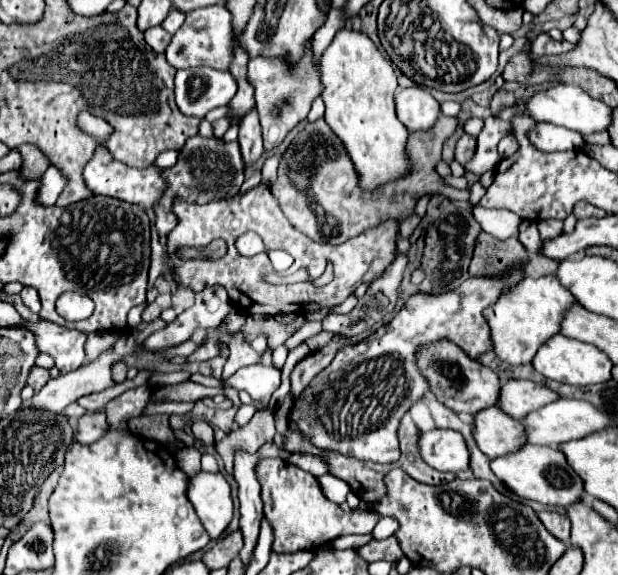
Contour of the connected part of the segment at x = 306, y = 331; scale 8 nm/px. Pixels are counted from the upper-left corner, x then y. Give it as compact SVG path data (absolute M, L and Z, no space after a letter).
M315 321L315 323L305 323L293 337L289 337L287 341L285 341L285 347L287 347L287 351L291 351L293 347L297 347L299 343L303 343L305 339L309 339L309 337L313 337L313 335L317 335L321 331L321 323L319 321Z

